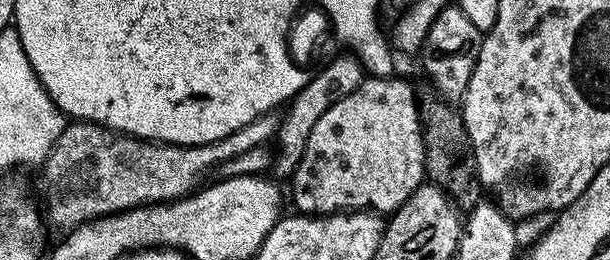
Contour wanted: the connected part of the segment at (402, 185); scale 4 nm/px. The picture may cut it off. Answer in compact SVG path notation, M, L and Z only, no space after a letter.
M370 75L362 80L360 87L356 87L356 91L352 91L352 95L344 95L344 99L332 103L332 107L328 107L328 111L324 111L324 115L320 115L320 120L316 122L316 127L312 127L312 135L308 135L308 147L304 147L304 155L289 178L290 195L288 191L288 197L289 200L290 197L294 200L294 205L298 208L295 210L302 215L325 217L328 213L337 213L339 211L373 211L379 215L389 215L404 204L424 184L425 177L426 144L422 138L422 120L418 114L416 89L413 89L404 78L397 77L397 75L388 77Z

